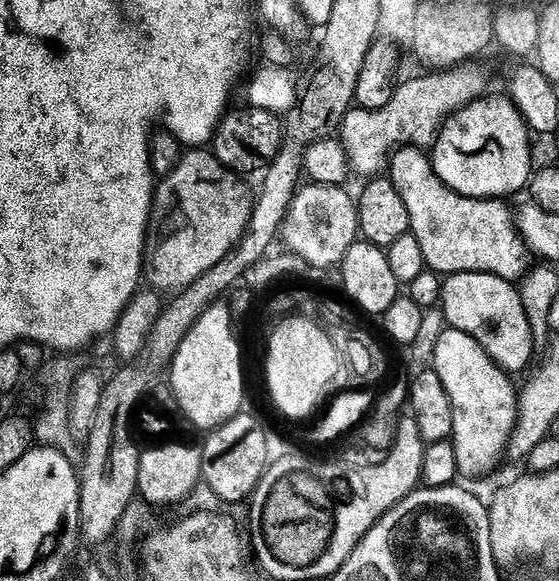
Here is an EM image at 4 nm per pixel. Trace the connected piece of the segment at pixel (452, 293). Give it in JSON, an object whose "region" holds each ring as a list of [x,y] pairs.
{"region":[[[482,272],[447,275],[442,285],[440,307],[449,327],[476,338],[494,363],[508,374],[524,372],[531,365],[536,333],[530,329],[530,319],[511,281]]]}

